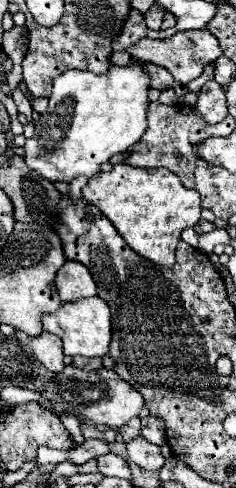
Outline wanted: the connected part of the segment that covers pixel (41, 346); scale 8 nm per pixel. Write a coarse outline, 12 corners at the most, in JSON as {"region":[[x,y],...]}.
{"region":[[16,331],[20,343],[52,373],[62,371],[62,341],[52,333],[28,337]]}

